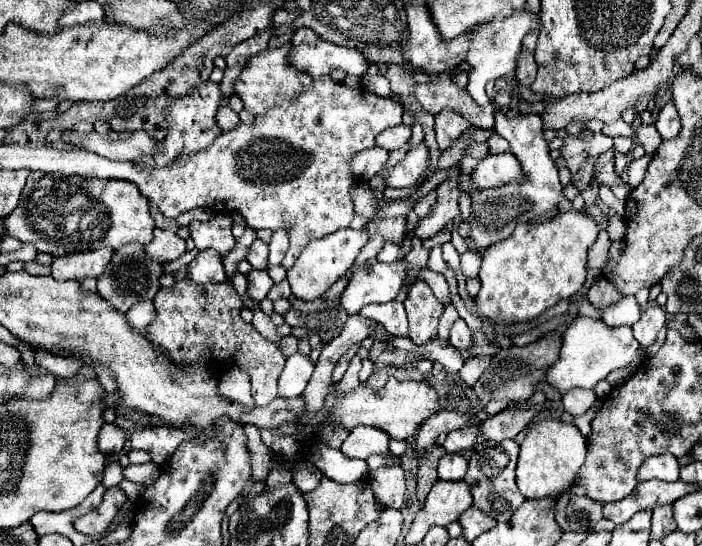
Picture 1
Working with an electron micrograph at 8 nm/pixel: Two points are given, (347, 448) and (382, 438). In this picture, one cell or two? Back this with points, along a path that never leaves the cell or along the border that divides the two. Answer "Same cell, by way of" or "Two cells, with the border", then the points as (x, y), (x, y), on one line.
Same cell, by way of (364, 440)

